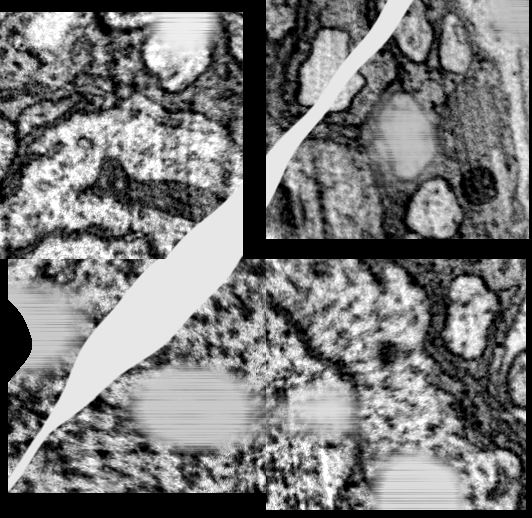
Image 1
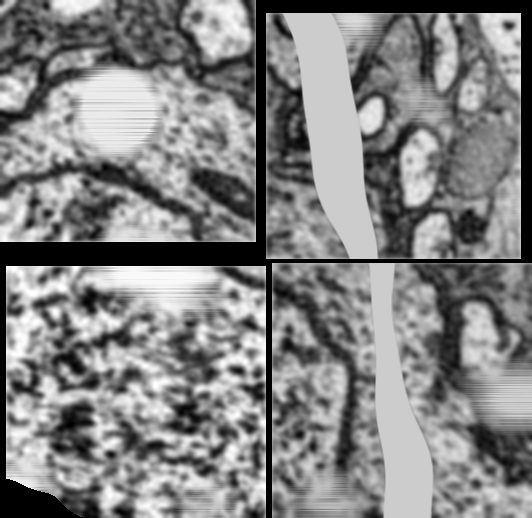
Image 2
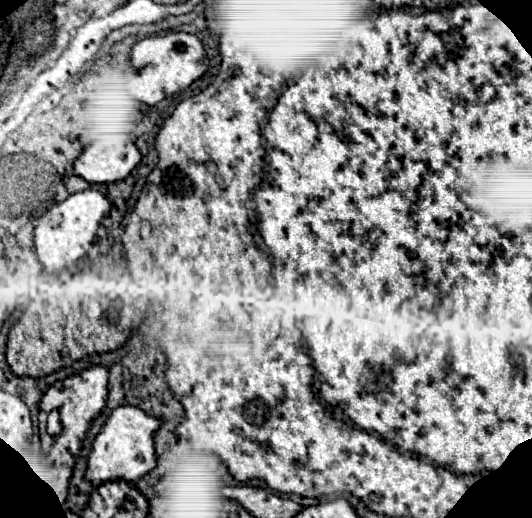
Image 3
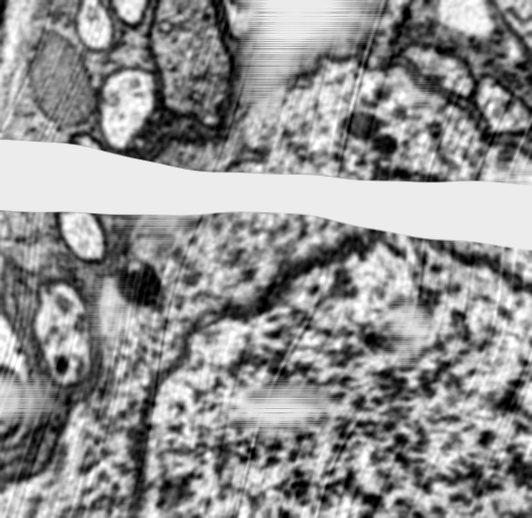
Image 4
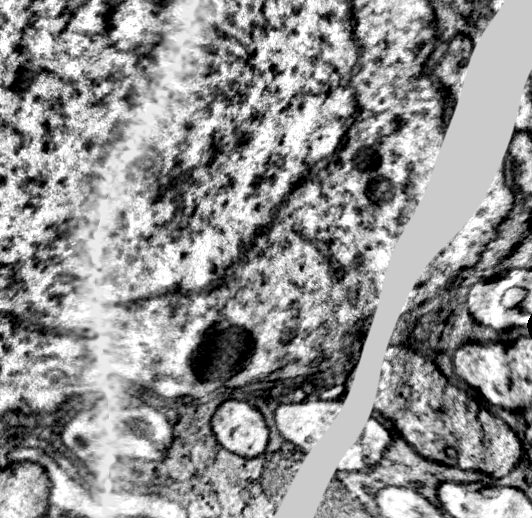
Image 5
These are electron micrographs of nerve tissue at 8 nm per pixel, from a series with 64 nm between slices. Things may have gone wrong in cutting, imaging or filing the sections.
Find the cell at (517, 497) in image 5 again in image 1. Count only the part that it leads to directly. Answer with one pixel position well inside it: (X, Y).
(411, 30)

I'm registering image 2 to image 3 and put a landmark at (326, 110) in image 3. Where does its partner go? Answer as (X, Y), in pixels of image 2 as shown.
(311, 412)

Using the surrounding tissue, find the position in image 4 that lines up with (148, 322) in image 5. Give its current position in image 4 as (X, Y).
(148, 356)

